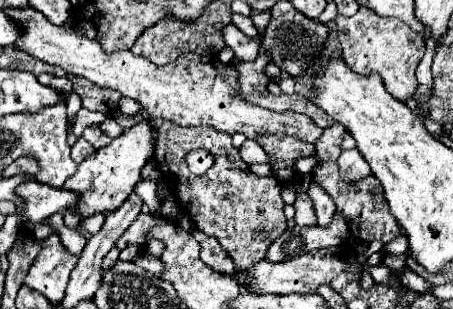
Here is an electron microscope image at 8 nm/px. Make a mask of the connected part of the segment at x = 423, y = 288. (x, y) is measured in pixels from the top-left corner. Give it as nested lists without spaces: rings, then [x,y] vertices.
[[[408,269],[404,270],[400,274],[399,280],[402,285],[418,293],[431,292],[433,287],[433,285],[431,285],[429,282],[425,281],[422,277]]]

